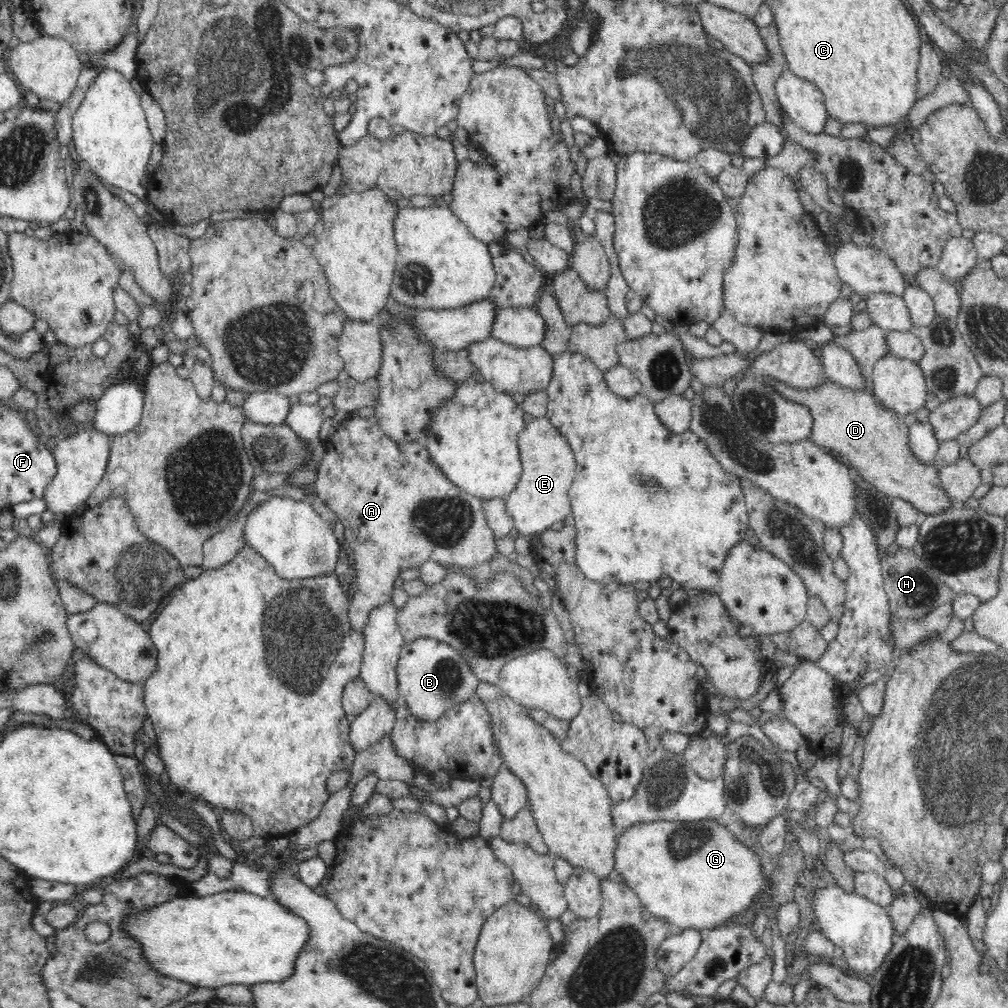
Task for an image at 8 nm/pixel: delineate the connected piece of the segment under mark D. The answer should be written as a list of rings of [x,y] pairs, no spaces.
[[[764,376],[764,381],[789,402],[806,406],[814,420],[810,439],[813,444],[834,456],[840,456],[844,465],[854,468],[865,481],[876,487],[876,491],[890,499],[901,498],[909,502],[923,516],[940,514],[942,510],[957,504],[944,493],[939,471],[934,464],[923,464],[911,450],[909,428],[903,417],[883,408],[869,390],[852,390],[832,381],[818,384],[816,388],[804,389],[790,387],[770,376]]]

